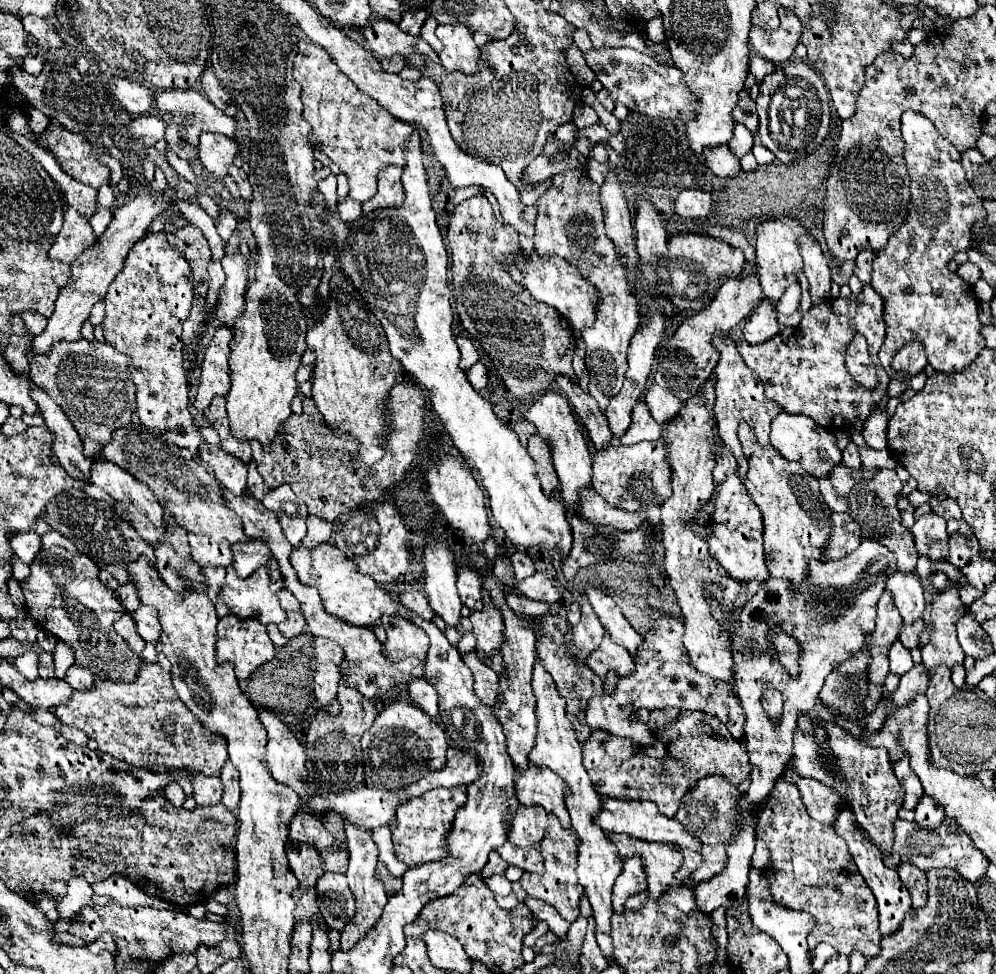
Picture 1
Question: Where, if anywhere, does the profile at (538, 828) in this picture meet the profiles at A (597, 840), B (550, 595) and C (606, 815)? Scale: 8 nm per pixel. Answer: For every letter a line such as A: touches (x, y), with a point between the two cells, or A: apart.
A: apart
B: apart
C: apart

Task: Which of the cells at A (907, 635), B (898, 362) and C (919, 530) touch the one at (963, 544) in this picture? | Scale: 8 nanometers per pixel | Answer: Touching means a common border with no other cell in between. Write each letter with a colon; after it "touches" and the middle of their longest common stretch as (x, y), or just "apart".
A: apart
B: apart
C: touches (947, 548)

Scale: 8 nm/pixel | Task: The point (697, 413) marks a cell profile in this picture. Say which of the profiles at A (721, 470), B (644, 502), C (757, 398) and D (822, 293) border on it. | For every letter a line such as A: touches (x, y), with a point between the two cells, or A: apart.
A: touches (713, 468)
B: touches (670, 468)
C: touches (714, 421)
D: apart

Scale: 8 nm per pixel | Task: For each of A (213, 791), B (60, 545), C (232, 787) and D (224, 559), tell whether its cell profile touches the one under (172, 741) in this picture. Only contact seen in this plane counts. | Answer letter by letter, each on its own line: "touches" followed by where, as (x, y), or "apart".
A: touches (204, 773)
B: touches (122, 681)
C: touches (222, 767)
D: apart

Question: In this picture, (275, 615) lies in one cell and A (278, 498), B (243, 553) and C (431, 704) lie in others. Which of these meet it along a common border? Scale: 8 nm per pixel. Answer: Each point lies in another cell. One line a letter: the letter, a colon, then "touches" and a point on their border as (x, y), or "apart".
A: apart
B: touches (249, 574)
C: apart

